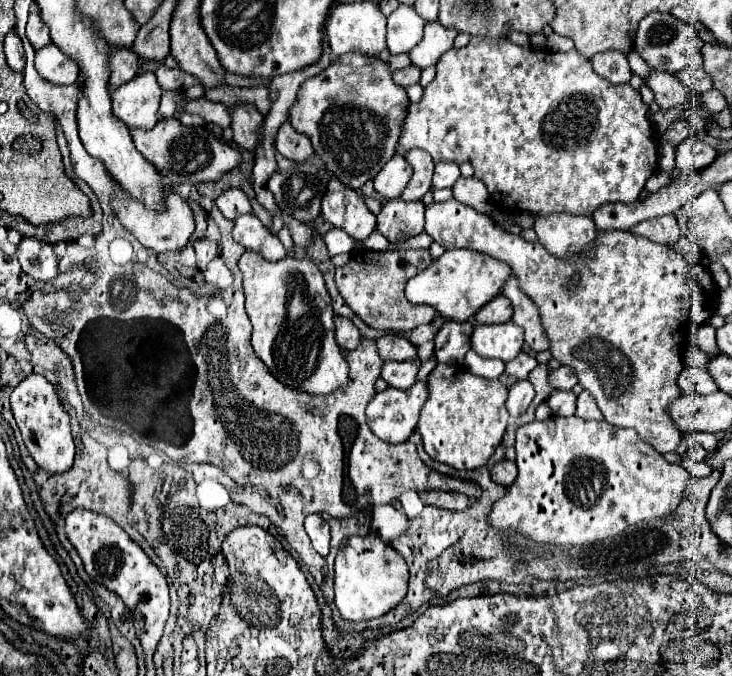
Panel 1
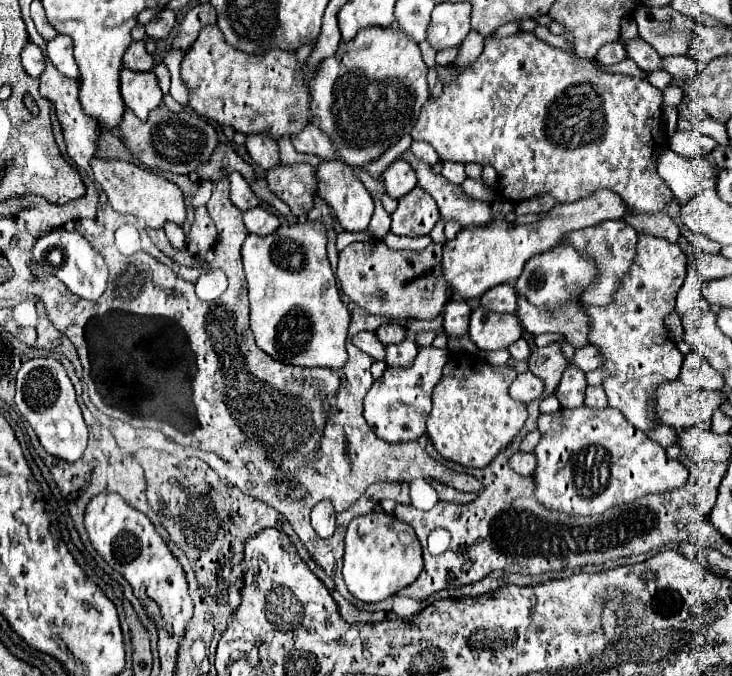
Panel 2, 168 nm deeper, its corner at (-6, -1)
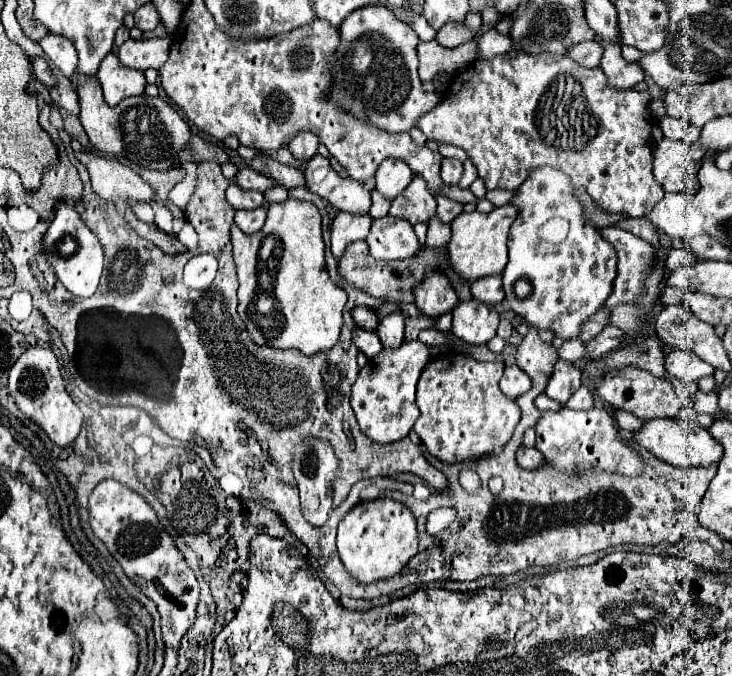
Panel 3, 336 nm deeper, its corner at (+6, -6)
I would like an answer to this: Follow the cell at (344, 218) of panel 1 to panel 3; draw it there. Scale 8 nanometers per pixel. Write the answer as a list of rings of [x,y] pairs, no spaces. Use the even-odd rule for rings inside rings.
[[[316,154],[306,166],[306,186],[328,200],[340,212],[360,212],[368,214],[370,208],[370,190],[366,184],[356,182],[352,178],[342,178],[330,166],[330,160]]]

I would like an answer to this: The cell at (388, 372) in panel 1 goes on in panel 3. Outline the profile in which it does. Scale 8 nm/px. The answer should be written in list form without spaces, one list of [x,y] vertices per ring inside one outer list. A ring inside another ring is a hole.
[[[402,312],[388,314],[386,318],[380,320],[380,324],[376,328],[376,334],[380,336],[384,348],[400,346],[400,342],[404,340],[404,320],[406,320],[406,316]]]

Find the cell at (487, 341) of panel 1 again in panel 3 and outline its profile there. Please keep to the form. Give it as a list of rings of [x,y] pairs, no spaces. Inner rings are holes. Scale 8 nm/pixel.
[[[476,298],[458,302],[452,310],[454,336],[476,346],[482,346],[496,336],[498,322],[500,322],[498,312],[492,306],[484,306],[484,302]]]

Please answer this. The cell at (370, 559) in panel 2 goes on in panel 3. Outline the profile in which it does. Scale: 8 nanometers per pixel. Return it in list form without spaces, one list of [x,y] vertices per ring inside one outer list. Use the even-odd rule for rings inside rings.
[[[390,498],[360,502],[338,524],[338,552],[346,570],[360,582],[396,576],[418,552],[416,518],[410,508]]]

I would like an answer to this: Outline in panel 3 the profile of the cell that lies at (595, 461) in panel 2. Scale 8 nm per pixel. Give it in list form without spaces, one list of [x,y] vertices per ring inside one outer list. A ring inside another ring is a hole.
[[[564,406],[558,412],[544,412],[536,424],[536,448],[544,454],[548,464],[554,464],[562,472],[600,466],[604,470],[616,470],[626,476],[638,476],[644,470],[642,458],[620,440],[614,418],[612,414],[604,412],[604,408],[570,410]]]

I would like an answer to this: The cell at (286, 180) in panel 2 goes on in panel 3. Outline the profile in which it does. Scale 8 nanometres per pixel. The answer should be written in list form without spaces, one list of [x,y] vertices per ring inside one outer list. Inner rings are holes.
[[[240,168],[234,176],[234,182],[242,188],[242,190],[262,190],[266,192],[268,188],[274,186],[274,182],[262,174],[258,174],[252,168]]]

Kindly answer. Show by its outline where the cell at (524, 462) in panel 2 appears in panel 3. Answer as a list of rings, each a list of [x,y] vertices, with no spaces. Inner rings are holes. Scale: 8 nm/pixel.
[[[522,446],[522,448],[518,450],[516,458],[518,458],[518,464],[520,464],[522,468],[528,468],[528,470],[540,468],[540,466],[544,464],[544,456],[542,456],[536,448],[524,448],[524,446]]]

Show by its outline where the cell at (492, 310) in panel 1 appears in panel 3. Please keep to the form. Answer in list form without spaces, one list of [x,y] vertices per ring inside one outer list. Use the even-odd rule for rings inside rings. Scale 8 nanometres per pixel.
[[[500,274],[478,278],[476,282],[470,284],[470,290],[472,290],[472,296],[474,296],[476,300],[482,300],[484,304],[490,304],[490,306],[504,300],[502,276],[500,276]]]

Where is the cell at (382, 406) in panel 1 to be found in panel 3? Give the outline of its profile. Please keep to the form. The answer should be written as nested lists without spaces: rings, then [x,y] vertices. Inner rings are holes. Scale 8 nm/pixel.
[[[402,342],[398,348],[384,348],[360,370],[358,380],[352,386],[350,406],[358,418],[360,430],[368,438],[380,444],[388,444],[402,440],[410,434],[420,414],[416,406],[416,382],[428,358],[430,352],[424,342]]]

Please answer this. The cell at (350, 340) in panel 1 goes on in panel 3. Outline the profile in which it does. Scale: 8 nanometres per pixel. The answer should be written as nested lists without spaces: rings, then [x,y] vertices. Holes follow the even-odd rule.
[[[356,328],[354,330],[354,338],[352,338],[358,346],[360,352],[364,352],[368,358],[374,358],[384,346],[380,344],[380,338],[376,336],[376,332],[370,332],[370,330],[362,330],[362,328]]]

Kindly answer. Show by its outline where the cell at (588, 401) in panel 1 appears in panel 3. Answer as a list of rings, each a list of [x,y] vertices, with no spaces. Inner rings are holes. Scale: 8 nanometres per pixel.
[[[580,386],[570,396],[570,400],[566,402],[566,406],[568,408],[576,408],[576,410],[588,410],[588,408],[592,408],[594,406],[594,394],[592,394],[592,390],[586,388],[586,386]]]

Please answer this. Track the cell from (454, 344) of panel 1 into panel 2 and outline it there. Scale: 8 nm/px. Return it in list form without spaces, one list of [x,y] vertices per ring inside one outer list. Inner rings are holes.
[[[450,301],[444,307],[444,331],[448,339],[460,339],[468,333],[472,309],[464,301]]]

